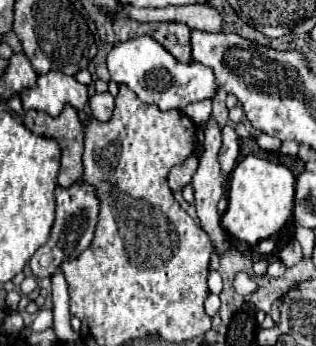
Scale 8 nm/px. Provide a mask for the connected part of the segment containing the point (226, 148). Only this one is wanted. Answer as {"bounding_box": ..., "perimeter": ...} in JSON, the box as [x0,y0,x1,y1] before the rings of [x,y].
{"bounding_box":[217,124,239,178],"perimeter":[[[229,124],[221,130],[221,134],[223,134],[223,142],[221,142],[221,150],[219,150],[217,160],[221,164],[223,178],[227,178],[231,174],[231,170],[235,168],[235,162],[239,156],[239,138]]]}

